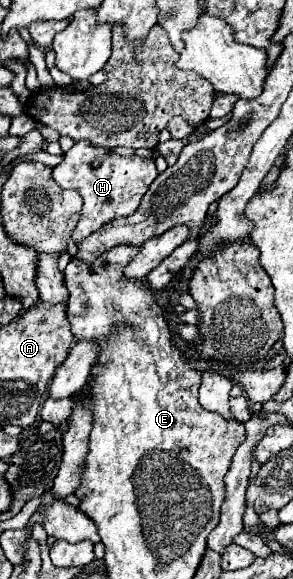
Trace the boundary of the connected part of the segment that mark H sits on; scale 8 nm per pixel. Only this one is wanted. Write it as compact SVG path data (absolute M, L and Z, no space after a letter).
M78 140L64 156L64 160L54 168L54 180L60 188L74 188L84 200L76 228L72 230L72 240L80 242L90 236L102 224L112 222L120 216L130 216L138 206L150 184L156 180L158 170L154 160L140 156L118 156L106 148L96 148L88 140Z

